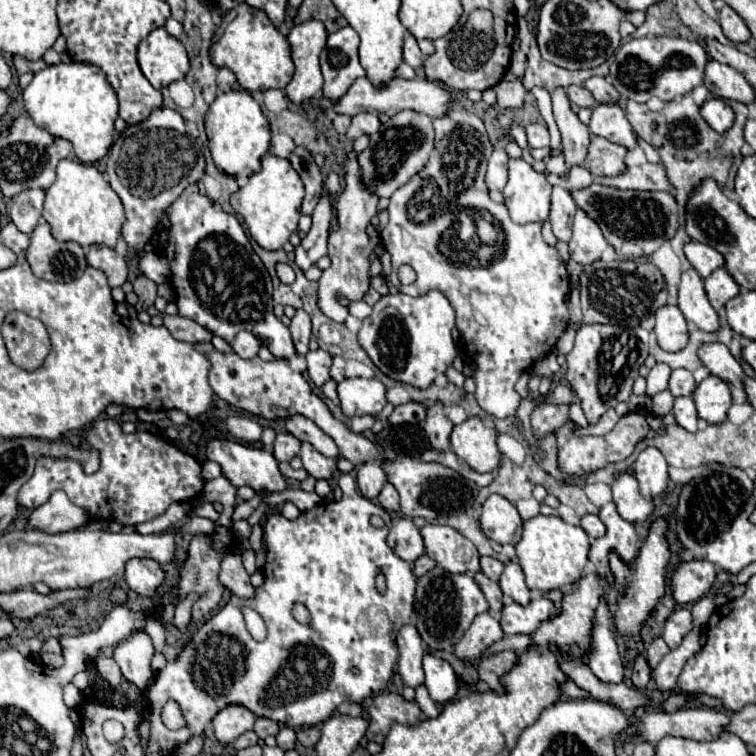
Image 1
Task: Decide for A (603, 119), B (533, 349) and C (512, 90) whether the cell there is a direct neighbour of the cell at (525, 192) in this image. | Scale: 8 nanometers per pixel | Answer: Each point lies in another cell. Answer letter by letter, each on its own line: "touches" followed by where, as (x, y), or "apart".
A: apart
B: touches (518, 222)
C: apart

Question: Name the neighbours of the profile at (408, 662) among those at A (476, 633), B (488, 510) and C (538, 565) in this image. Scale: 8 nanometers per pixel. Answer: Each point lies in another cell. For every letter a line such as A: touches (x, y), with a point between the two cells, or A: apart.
A: apart
B: apart
C: apart

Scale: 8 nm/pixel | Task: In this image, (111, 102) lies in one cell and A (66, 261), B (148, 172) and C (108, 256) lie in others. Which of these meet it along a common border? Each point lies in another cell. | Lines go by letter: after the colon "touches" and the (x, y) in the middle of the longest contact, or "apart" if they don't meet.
A: apart
B: touches (112, 143)
C: apart

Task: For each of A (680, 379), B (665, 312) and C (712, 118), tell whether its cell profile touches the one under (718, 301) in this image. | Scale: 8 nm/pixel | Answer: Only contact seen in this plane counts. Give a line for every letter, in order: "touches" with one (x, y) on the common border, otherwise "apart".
A: apart
B: apart
C: apart

